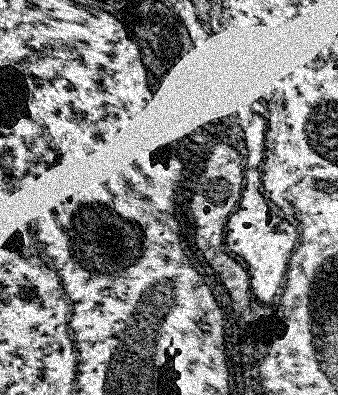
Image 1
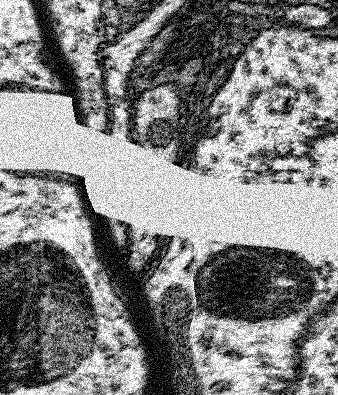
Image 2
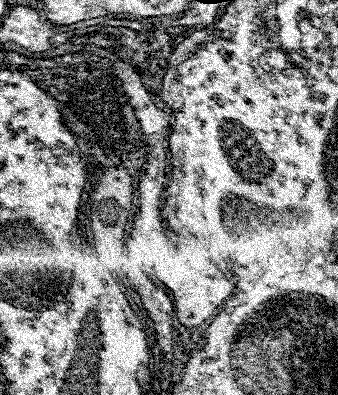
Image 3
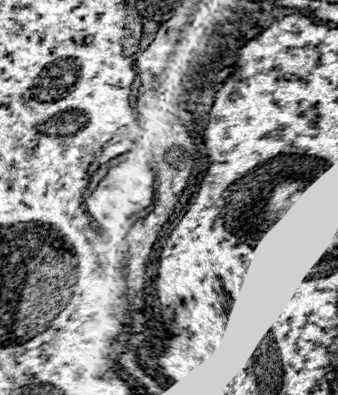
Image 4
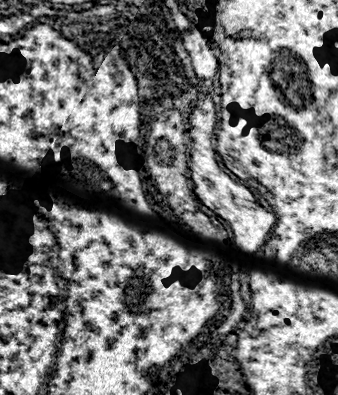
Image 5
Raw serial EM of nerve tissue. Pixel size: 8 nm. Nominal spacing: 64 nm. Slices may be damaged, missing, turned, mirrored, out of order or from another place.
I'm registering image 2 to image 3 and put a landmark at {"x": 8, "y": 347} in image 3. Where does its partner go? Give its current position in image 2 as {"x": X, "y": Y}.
{"x": 292, "y": 363}

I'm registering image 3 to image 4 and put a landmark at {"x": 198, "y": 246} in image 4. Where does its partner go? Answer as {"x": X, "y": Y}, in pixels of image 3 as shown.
{"x": 100, "y": 314}

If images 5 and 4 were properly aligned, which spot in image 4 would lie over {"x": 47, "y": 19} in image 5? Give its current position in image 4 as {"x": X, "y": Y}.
{"x": 288, "y": 8}

